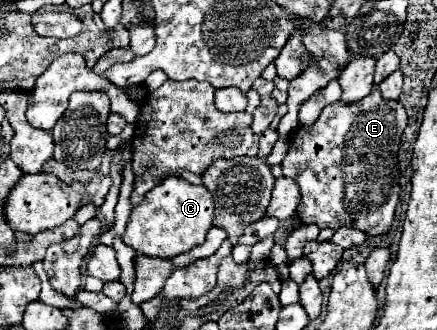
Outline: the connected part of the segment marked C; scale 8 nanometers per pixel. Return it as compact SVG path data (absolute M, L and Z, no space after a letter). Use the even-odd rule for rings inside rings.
M167 176L161 184L147 192L145 200L131 210L123 242L145 256L177 256L205 242L205 234L213 222L213 200L209 190L189 184L181 176Z

